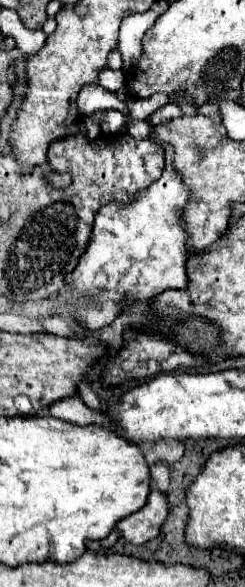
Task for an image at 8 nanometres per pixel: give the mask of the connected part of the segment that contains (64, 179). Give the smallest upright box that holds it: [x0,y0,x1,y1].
[46,172,72,188]

